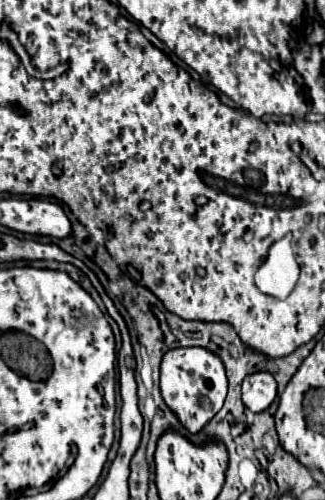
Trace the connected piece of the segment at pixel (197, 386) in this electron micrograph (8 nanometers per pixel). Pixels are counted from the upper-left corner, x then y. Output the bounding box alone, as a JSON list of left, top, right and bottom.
[161,347,227,431]

